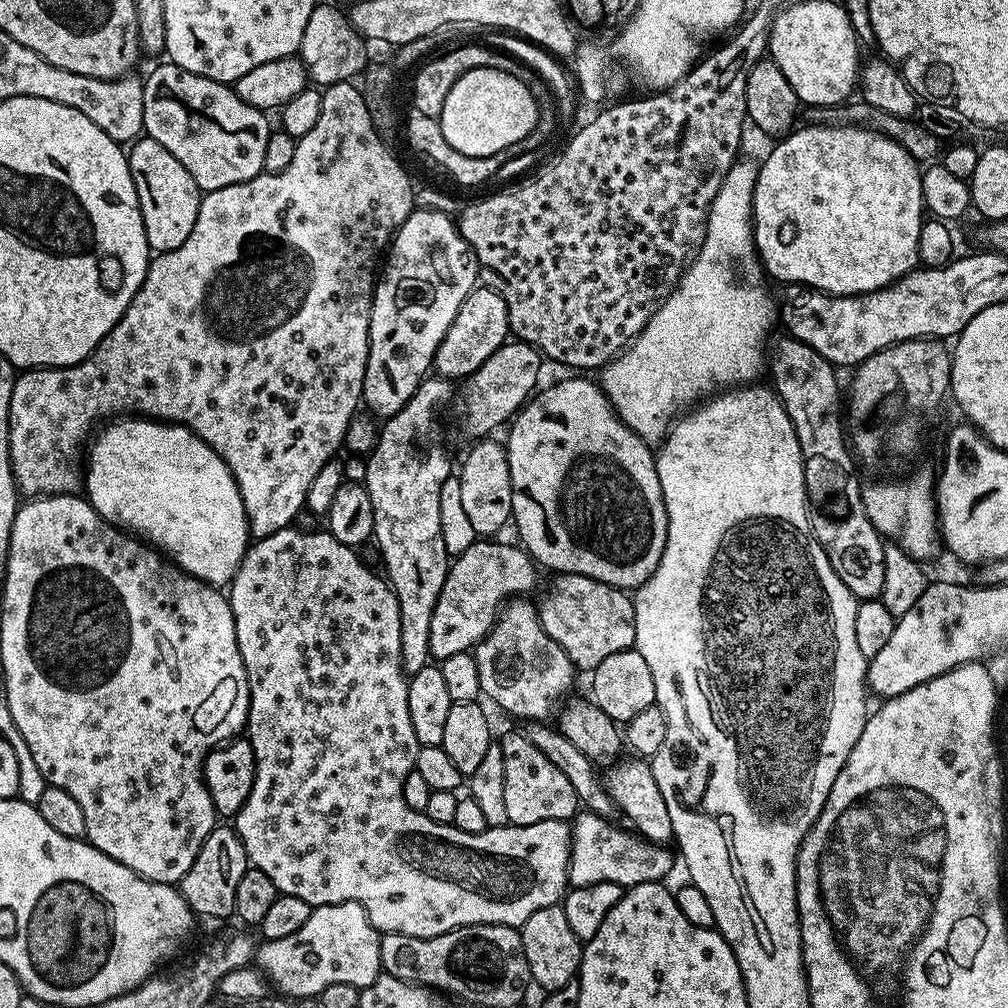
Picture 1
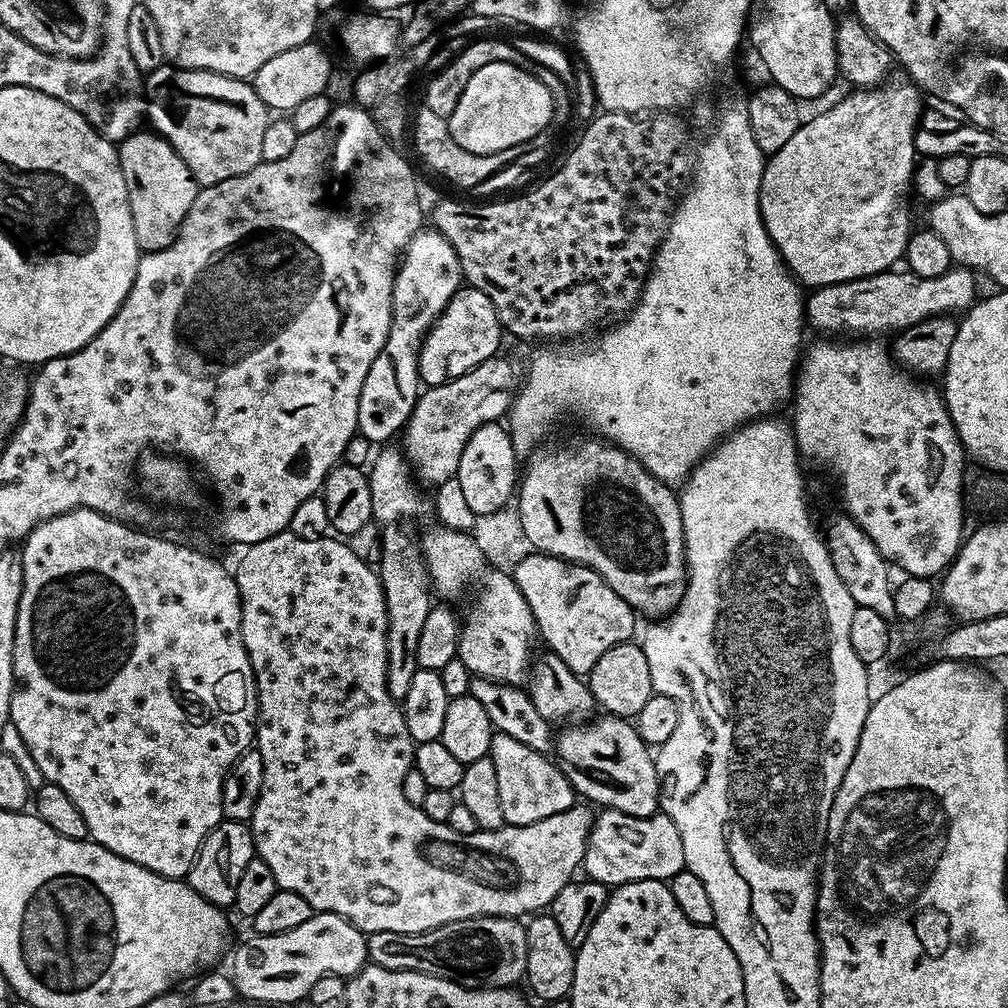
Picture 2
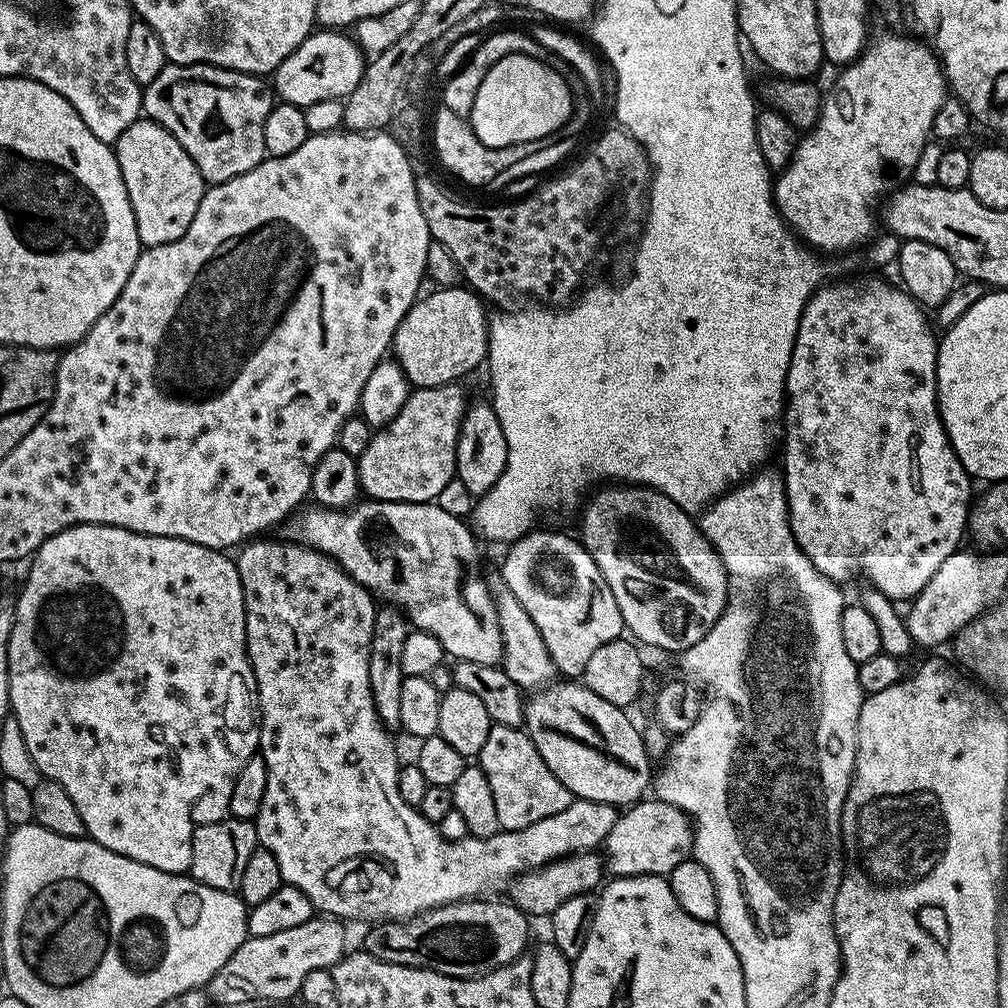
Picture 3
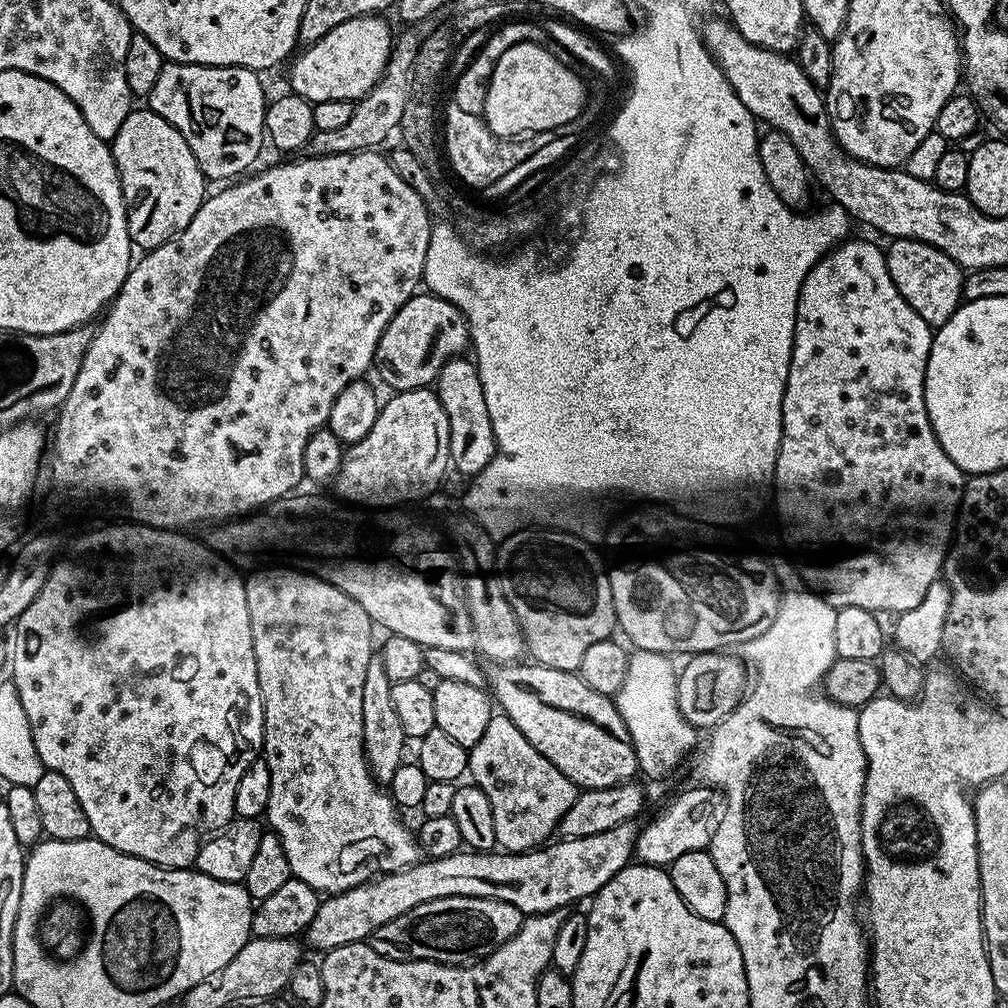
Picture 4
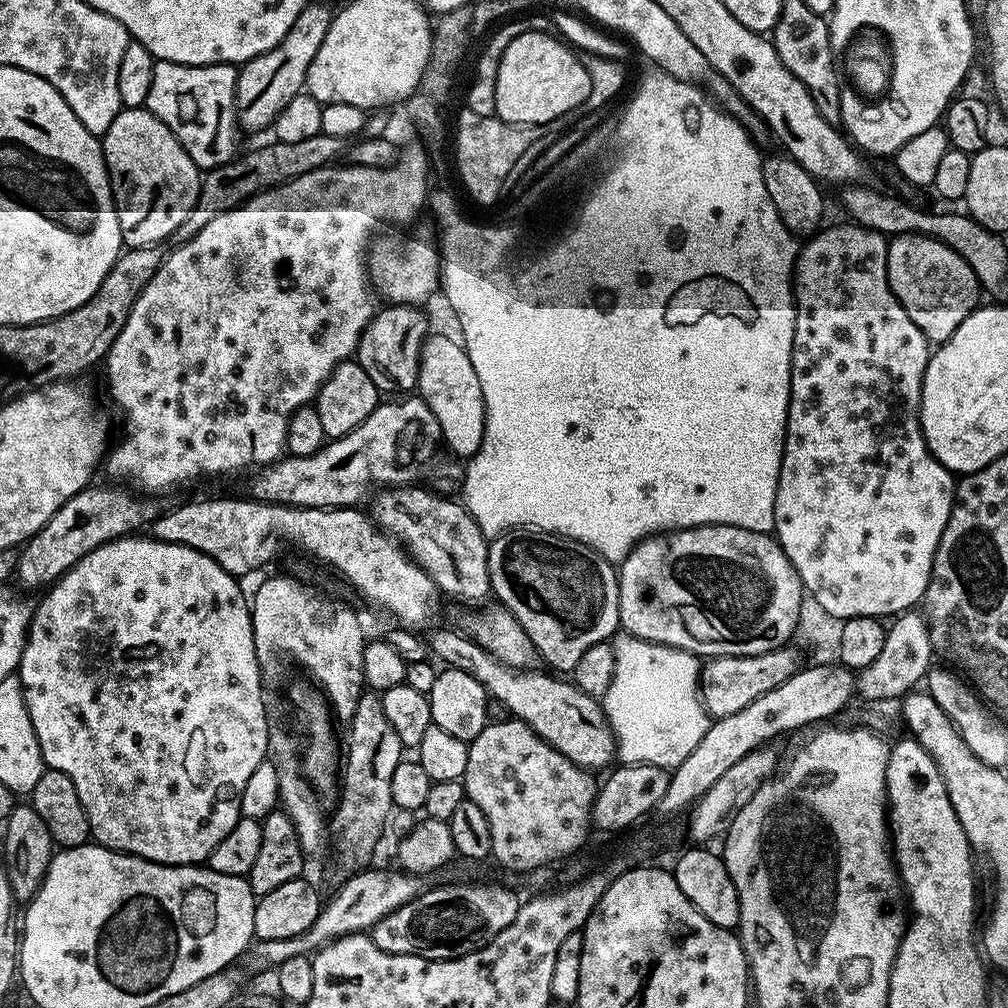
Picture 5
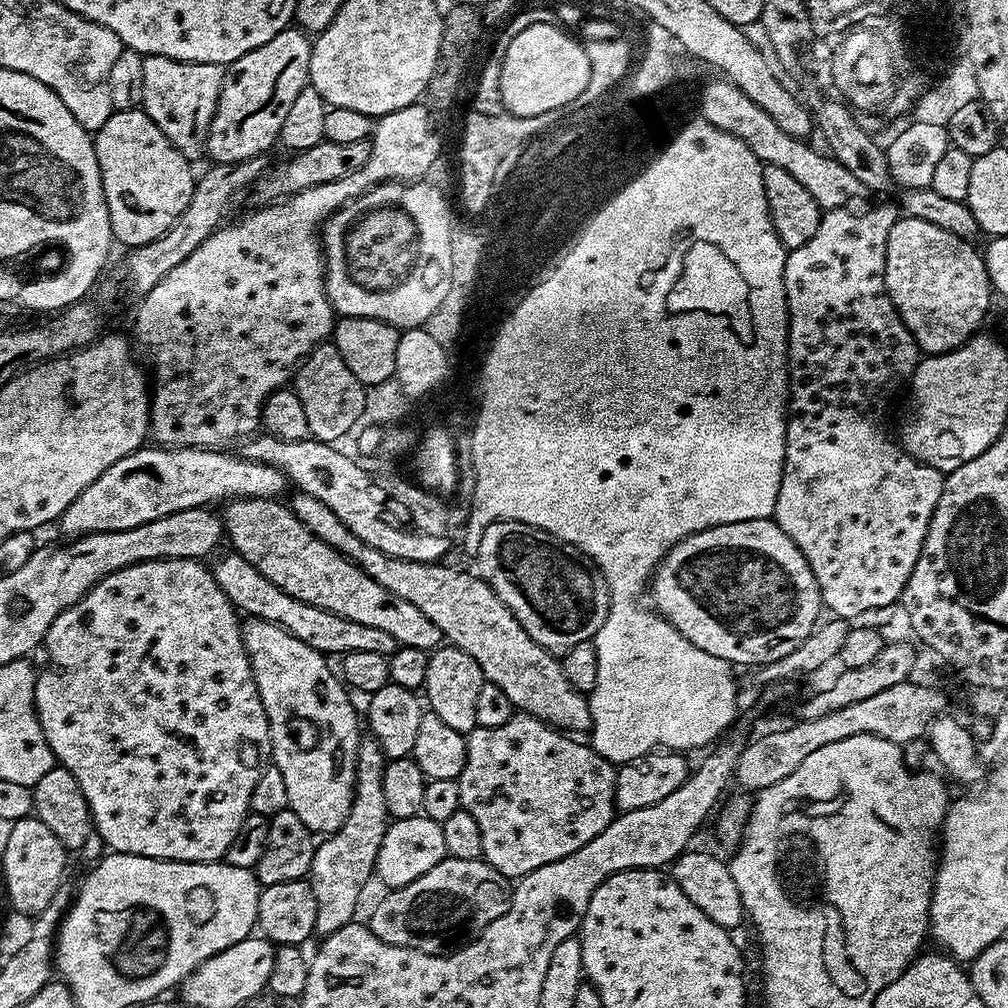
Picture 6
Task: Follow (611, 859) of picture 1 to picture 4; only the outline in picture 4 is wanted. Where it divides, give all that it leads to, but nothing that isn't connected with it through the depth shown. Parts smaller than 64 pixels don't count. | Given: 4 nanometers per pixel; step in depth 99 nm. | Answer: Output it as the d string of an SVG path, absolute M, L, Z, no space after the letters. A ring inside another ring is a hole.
M711 786L688 788L681 796L670 801L649 824L640 829L636 843L635 859L642 864L670 866L682 854L703 852L711 845L714 834L722 822L724 800L721 793Z

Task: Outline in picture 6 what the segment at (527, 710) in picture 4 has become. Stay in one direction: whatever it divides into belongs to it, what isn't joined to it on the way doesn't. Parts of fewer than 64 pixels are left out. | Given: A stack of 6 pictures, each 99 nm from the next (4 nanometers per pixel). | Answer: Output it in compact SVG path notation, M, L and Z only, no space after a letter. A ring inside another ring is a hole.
M233 498L223 505L222 523L226 529L227 539L232 539L231 546L237 553L244 556L274 584L285 591L286 594L300 599L304 603L313 604L314 607L324 611L333 612L344 619L362 623L375 629L384 630L393 635L400 646L405 648L417 648L423 652L431 653L445 643L442 630L414 606L406 598L398 598L386 586L382 586L374 578L370 578L361 568L356 567L352 561L347 560L341 552L336 552L326 542L322 542L295 516L287 503L276 498L266 500L250 500L247 498Z

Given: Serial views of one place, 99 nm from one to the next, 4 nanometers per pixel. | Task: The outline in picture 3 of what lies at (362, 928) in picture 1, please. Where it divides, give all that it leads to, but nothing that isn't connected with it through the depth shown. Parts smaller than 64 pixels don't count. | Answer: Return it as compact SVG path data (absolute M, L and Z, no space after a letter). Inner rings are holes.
M313 918L302 922L302 926L294 926L291 930L282 930L282 934L269 936L249 936L238 946L238 950L228 959L226 966L214 974L206 991L213 1001L220 1004L248 1004L251 1000L288 1000L299 993L306 974L315 968L331 969L346 955L344 948L345 925L336 918Z

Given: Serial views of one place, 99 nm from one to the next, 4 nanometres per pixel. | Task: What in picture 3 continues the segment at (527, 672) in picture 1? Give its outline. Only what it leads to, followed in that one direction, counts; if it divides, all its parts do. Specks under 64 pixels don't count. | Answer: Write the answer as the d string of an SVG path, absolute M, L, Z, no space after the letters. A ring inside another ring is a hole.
M371 498L363 502L343 510L301 507L283 525L283 539L305 544L336 561L373 597L399 608L413 629L434 634L453 661L499 665L504 658L502 634L489 581L480 577L473 529L435 502L407 504Z

